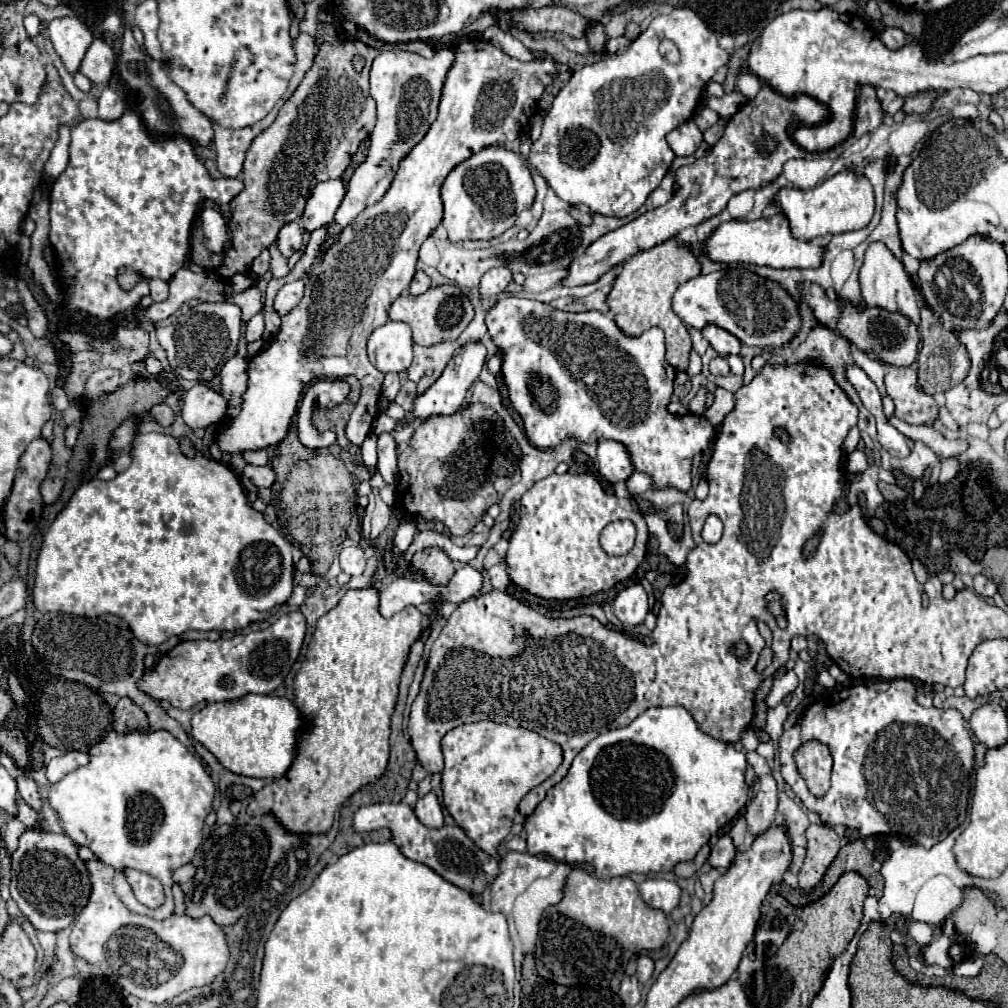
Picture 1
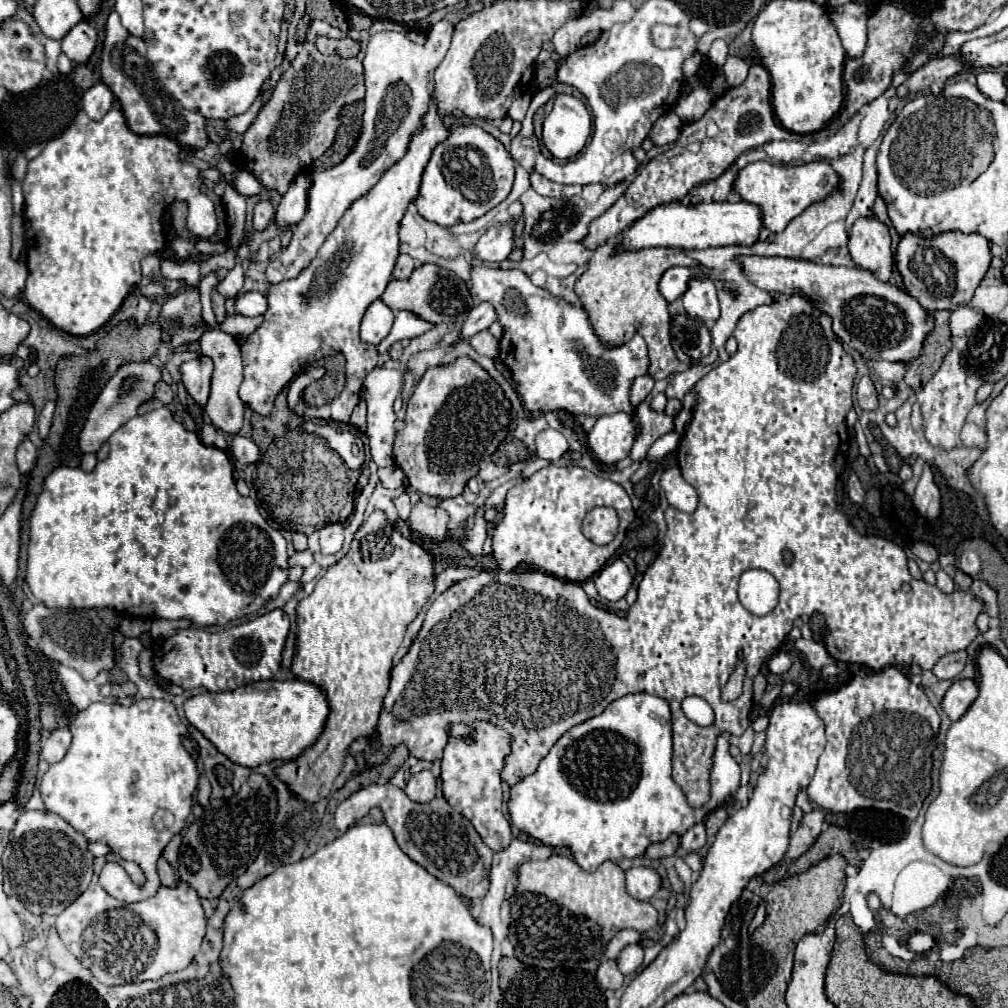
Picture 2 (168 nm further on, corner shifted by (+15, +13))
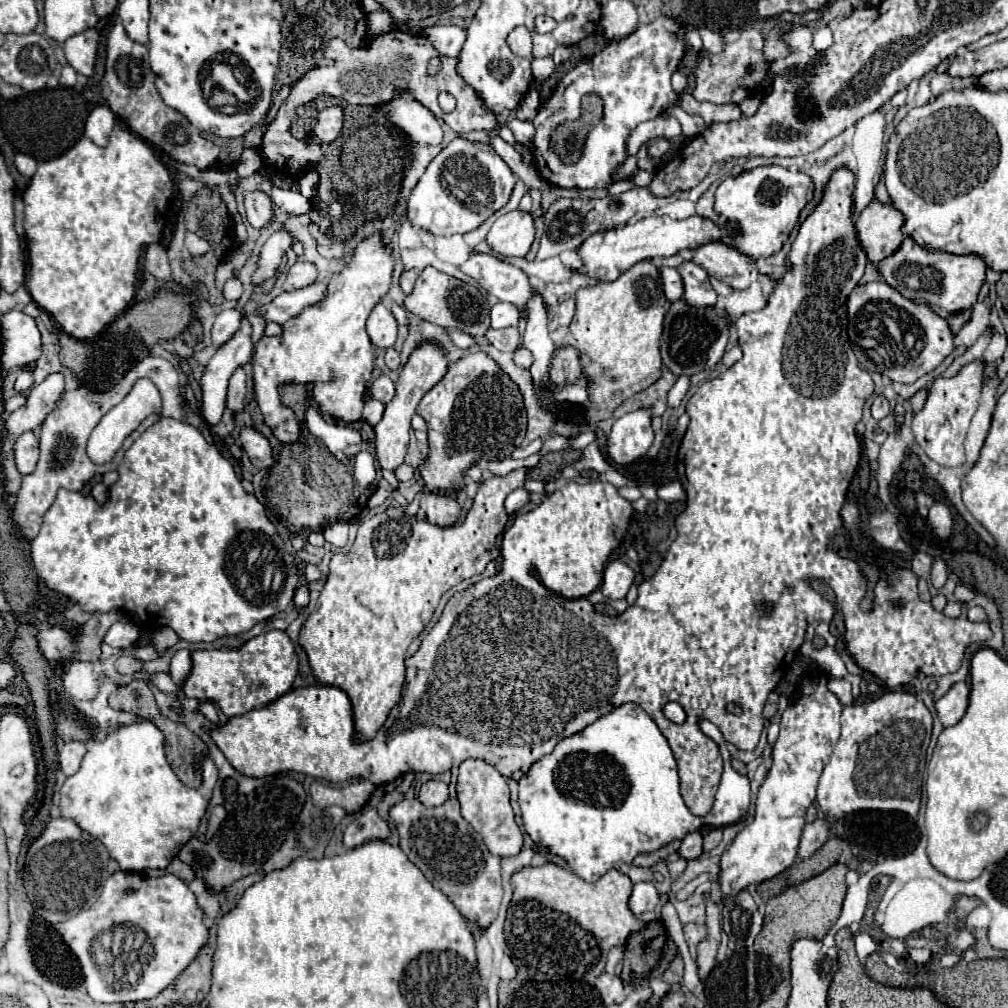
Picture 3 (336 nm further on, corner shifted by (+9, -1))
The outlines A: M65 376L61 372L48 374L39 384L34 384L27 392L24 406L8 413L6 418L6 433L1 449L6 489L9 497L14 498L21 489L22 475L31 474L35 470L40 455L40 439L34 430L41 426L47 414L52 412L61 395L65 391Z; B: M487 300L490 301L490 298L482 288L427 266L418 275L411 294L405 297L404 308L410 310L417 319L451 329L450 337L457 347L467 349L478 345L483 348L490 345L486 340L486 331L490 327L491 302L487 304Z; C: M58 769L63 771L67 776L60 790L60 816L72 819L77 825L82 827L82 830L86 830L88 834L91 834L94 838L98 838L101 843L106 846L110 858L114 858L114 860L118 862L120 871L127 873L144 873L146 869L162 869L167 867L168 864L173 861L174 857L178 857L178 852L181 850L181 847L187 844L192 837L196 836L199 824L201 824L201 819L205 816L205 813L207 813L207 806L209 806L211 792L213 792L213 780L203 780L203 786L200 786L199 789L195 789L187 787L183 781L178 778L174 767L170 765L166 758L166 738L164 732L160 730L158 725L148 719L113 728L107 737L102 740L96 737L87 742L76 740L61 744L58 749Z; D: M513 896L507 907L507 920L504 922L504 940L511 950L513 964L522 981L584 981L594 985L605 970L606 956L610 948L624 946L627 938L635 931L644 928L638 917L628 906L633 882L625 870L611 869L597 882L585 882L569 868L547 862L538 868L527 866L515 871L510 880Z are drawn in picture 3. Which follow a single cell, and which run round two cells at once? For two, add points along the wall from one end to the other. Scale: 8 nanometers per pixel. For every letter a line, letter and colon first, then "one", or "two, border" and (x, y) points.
A: two, border (32, 431), (24, 430), (14, 442), (14, 463), (21, 475)
B: two, border (452, 330), (458, 328), (471, 333), (478, 344)
C: two, border (86, 742), (86, 751), (78, 769), (67, 777)
D: one

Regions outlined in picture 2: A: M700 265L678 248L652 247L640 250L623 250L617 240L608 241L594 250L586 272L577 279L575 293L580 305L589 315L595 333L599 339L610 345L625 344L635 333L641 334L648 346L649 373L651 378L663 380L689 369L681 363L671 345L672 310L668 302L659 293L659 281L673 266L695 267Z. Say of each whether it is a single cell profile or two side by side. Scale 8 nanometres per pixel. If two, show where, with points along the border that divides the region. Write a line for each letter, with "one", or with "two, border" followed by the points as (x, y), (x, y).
A: one

